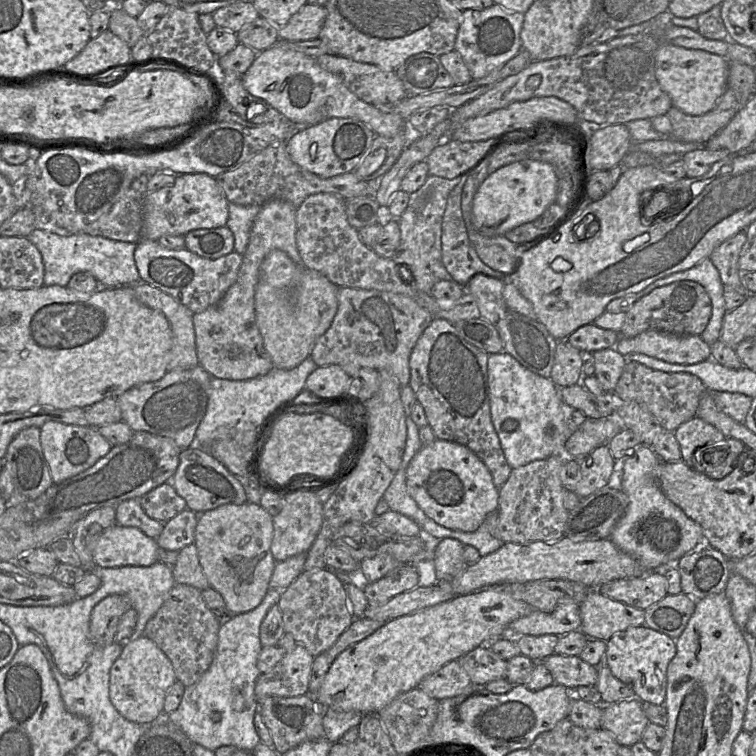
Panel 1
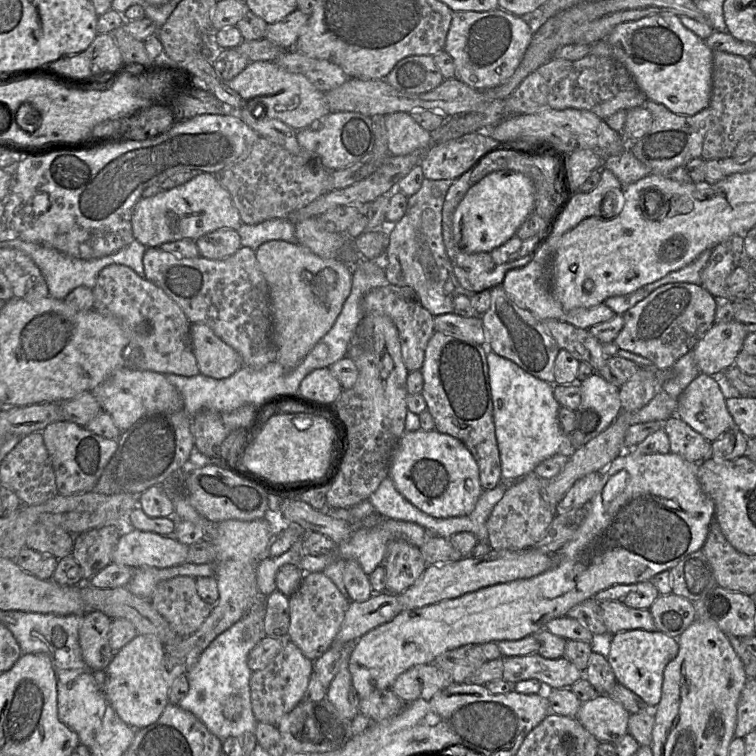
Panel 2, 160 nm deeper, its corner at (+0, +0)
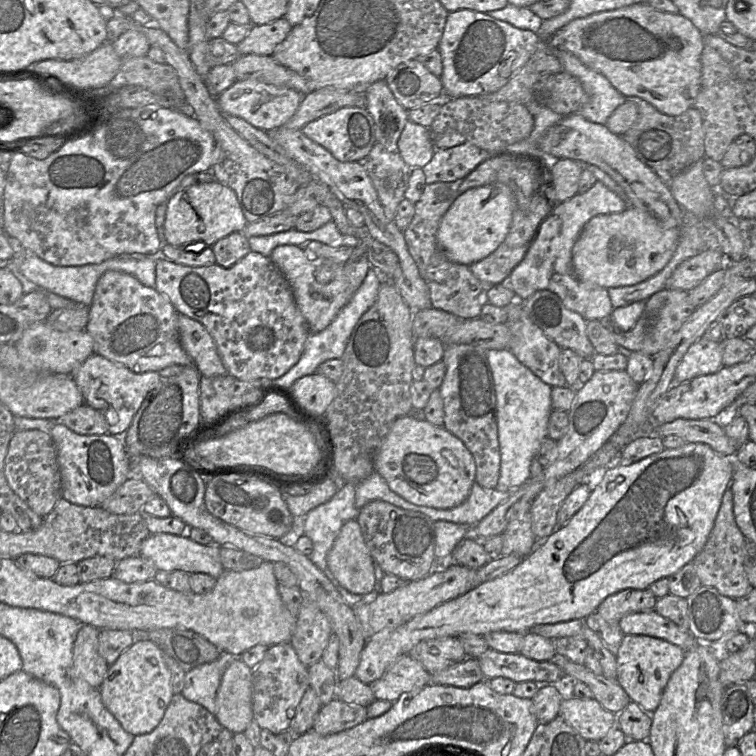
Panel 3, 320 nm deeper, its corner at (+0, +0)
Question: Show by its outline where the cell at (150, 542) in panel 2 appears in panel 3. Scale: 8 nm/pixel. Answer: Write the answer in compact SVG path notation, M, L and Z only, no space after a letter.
M157 533L150 534L142 541L138 554L151 560L158 570L181 570L188 574L206 573L214 578L218 578L225 570L219 553L220 546L214 543L201 545L189 537L169 533Z

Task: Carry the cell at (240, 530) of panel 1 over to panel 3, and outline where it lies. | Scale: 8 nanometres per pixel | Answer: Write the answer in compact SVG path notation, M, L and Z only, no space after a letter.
M147 635L136 637L136 641L108 667L99 691L103 704L126 732L135 736L151 732L161 722L174 695L163 651Z

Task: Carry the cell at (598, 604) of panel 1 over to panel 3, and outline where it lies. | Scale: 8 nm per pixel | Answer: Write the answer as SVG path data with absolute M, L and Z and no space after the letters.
M654 609L625 615L618 623L624 635L646 635L666 640L684 651L694 649L699 641L689 630L680 628Z

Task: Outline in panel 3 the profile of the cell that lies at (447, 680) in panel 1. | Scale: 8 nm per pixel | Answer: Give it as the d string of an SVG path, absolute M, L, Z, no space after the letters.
M409 654L400 656L382 677L369 684L375 700L395 702L403 693L421 690L431 683L431 675Z

